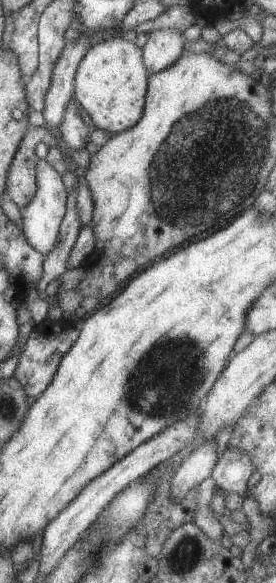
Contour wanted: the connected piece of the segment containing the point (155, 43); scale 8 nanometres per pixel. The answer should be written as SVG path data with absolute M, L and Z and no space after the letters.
M161 29L146 35L147 42L141 50L147 75L161 72L181 58L185 43L180 38L180 32Z

